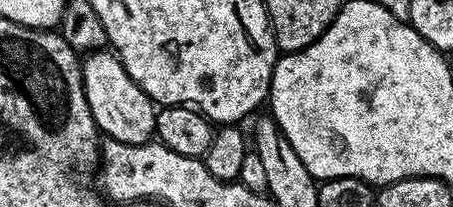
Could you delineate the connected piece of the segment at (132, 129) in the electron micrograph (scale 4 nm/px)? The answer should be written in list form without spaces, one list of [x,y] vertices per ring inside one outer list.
[[[104,49],[88,54],[82,60],[83,88],[93,113],[93,121],[108,139],[116,139],[129,145],[146,143],[155,135],[156,104],[139,88],[137,81],[129,77],[119,56]]]

